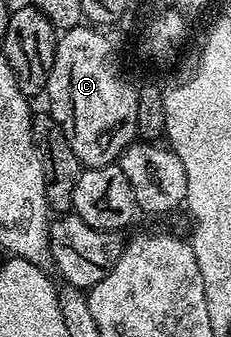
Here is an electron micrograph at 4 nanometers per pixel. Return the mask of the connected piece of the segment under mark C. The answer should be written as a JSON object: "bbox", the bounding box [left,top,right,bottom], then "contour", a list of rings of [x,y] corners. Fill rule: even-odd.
{"bbox":[44,27,139,169],"contour":[[[94,27],[65,30],[58,38],[52,71],[44,90],[44,97],[50,100],[50,116],[60,123],[79,166],[87,169],[115,164],[138,137],[139,90],[122,78],[114,45],[102,33],[105,32]]]}

